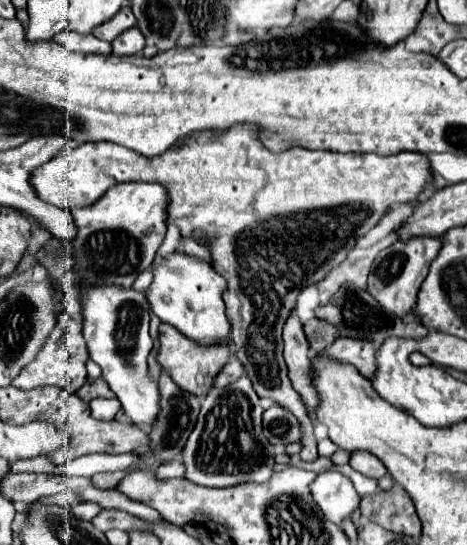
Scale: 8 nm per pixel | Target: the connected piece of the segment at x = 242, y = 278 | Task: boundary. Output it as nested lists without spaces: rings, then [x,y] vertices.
[[[234,125],[226,131],[206,131],[206,133],[192,133],[190,139],[186,139],[186,143],[182,143],[182,147],[178,147],[178,151],[168,151],[166,155],[158,155],[158,159],[146,159],[144,155],[138,155],[136,151],[130,151],[122,145],[114,145],[114,143],[84,143],[80,147],[74,147],[74,149],[68,149],[68,151],[60,151],[60,155],[52,157],[48,163],[44,163],[42,167],[38,167],[32,175],[32,185],[36,189],[36,193],[46,199],[48,203],[52,205],[58,205],[66,211],[72,211],[76,207],[86,207],[86,205],[92,205],[96,199],[100,199],[102,193],[106,193],[106,189],[114,183],[122,183],[122,181],[158,181],[162,183],[166,189],[168,189],[168,221],[172,219],[184,237],[200,237],[200,235],[208,235],[208,245],[210,245],[210,251],[212,251],[212,259],[214,259],[214,269],[226,279],[228,283],[228,291],[224,293],[224,301],[226,301],[226,311],[228,311],[228,317],[230,317],[230,323],[232,323],[232,343],[234,343],[234,353],[238,355],[238,359],[242,361],[244,365],[244,371],[246,375],[250,377],[252,385],[254,385],[254,391],[260,395],[260,397],[270,397],[274,399],[278,405],[286,407],[288,411],[292,411],[294,415],[298,415],[298,421],[302,423],[302,443],[304,443],[304,449],[300,453],[300,459],[302,461],[314,461],[318,457],[318,451],[316,451],[316,441],[314,441],[314,433],[312,433],[312,419],[308,417],[306,413],[306,407],[302,405],[302,399],[298,397],[298,393],[292,389],[292,383],[288,379],[288,369],[286,369],[286,363],[284,363],[284,357],[282,357],[282,327],[284,327],[284,321],[288,319],[290,311],[294,309],[296,305],[296,297],[300,295],[300,291],[304,287],[308,287],[310,283],[316,283],[320,279],[324,279],[328,275],[328,271],[332,271],[334,267],[338,267],[348,251],[354,247],[356,239],[366,235],[378,221],[380,217],[386,213],[386,209],[394,203],[402,203],[402,201],[414,201],[422,189],[426,187],[426,181],[432,177],[430,173],[430,165],[428,165],[428,159],[422,155],[422,153],[410,153],[410,151],[404,151],[404,153],[398,153],[398,155],[390,155],[390,157],[380,157],[376,153],[336,153],[336,151],[310,151],[310,149],[302,149],[302,147],[294,147],[294,149],[288,149],[284,153],[273,153],[268,151],[260,139],[258,139],[258,131],[254,125]]]

